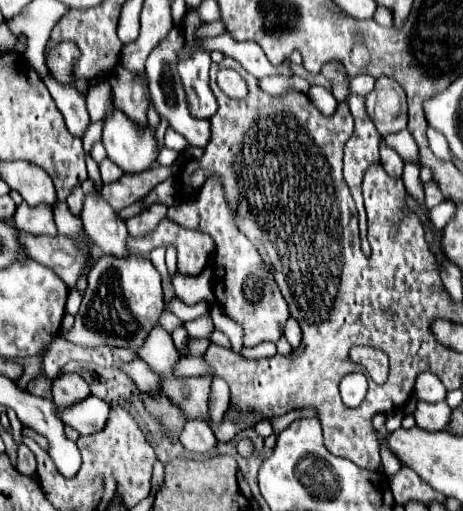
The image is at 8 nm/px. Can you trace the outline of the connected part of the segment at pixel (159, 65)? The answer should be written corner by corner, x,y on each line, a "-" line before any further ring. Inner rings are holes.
173,27
167,37
151,51
145,69
147,69
147,77
149,77
149,87
151,87
151,101
155,111
159,113
161,119
169,121
169,127
173,127
177,133
181,133
191,145
197,147
205,147
207,139
209,139
209,121
207,119
197,119
191,115
189,111
189,103
187,103
187,95
183,89
183,83
179,79
179,53
183,49
183,33
181,29

